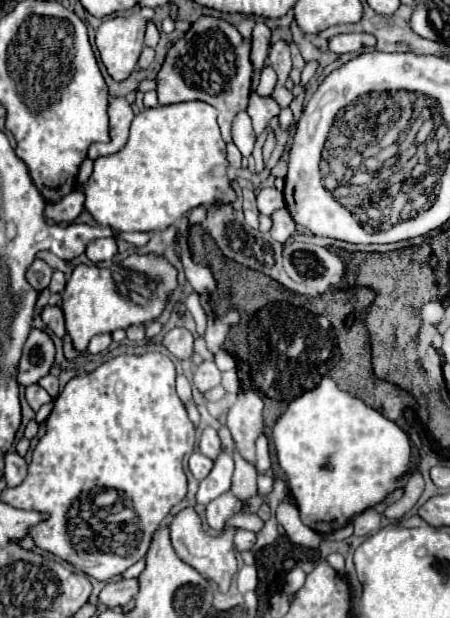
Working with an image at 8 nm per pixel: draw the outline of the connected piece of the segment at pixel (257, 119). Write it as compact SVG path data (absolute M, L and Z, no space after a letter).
M252 94L250 96L250 104L248 104L248 116L252 118L252 128L254 128L254 134L260 136L268 122L278 116L280 112L280 106L272 100L272 98L262 98L258 94Z

